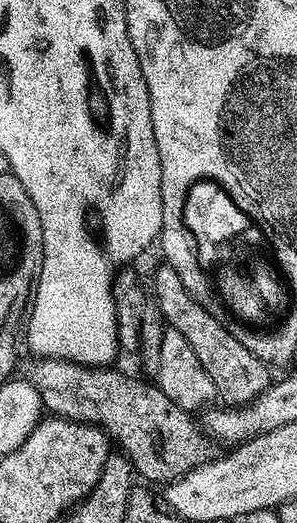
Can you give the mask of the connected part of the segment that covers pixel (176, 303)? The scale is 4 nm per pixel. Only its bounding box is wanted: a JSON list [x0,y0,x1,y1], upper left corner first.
[153,262,273,408]

